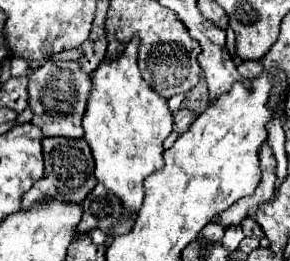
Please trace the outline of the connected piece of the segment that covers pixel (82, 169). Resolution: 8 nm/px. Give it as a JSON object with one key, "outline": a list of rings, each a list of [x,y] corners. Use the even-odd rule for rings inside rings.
{"outline":[[[45,137],[43,157],[45,157],[45,175],[23,195],[21,209],[31,209],[35,203],[39,203],[45,197],[51,197],[55,201],[65,201],[65,203],[81,203],[87,197],[87,193],[97,185],[97,179],[93,175],[93,157],[85,139],[81,143],[81,139]]]}

